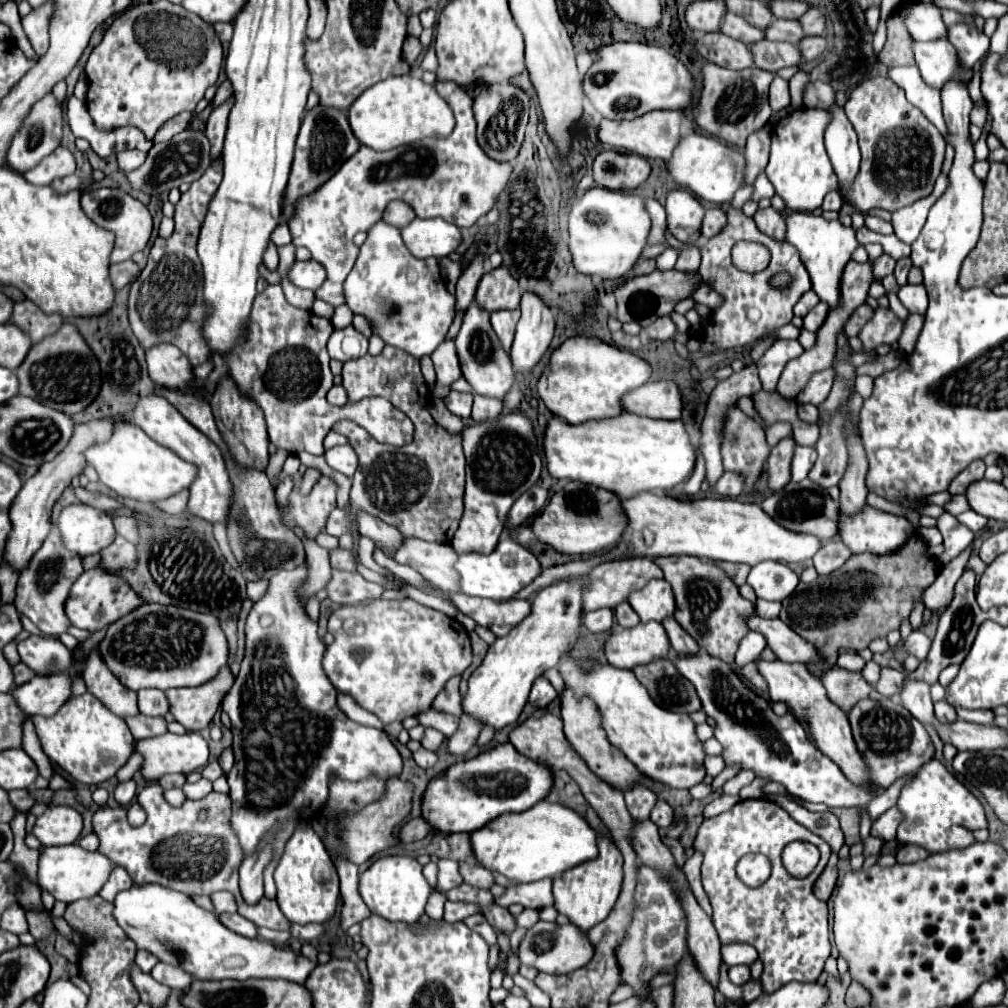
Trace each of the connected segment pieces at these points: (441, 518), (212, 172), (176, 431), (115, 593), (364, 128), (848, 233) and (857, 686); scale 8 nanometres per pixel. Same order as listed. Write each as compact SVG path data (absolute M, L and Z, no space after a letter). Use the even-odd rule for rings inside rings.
M385 345L379 355L365 355L343 363L343 387L349 393L349 401L359 401L371 395L389 399L415 423L415 437L409 445L391 447L377 443L353 421L339 421L333 425L333 431L345 435L359 455L359 469L353 475L351 485L351 489L357 489L357 503L349 507L349 513L335 509L327 519L325 533L335 537L351 533L357 513L365 511L383 523L397 527L403 537L415 537L429 543L449 543L463 515L465 453L461 433L453 435L437 425L425 407L429 387L421 375L419 359L395 349L393 345Z
M219 159L211 163L211 167L203 173L203 177L189 187L189 191L181 195L181 201L175 205L175 231L169 239L161 239L161 237L155 239L145 269L131 285L129 303L127 303L129 323L135 337L137 337L137 327L151 327L149 335L153 339L165 339L165 343L173 343L175 347L179 347L183 353L187 353L191 365L201 365L207 361L207 345L203 345L203 335L199 333L199 325L203 325L203 267L199 265L197 239L203 217L207 215L207 205L211 203L211 197L215 195L221 177L223 177L223 161Z
M147 395L143 397L133 415L131 415L133 423L137 427L141 427L147 435L151 435L157 443L169 447L171 451L175 451L181 459L191 461L199 467L199 475L191 485L191 497L189 497L189 511L209 523L225 523L227 521L227 513L229 513L229 505L231 505L231 493L233 493L233 485L229 481L229 473L227 467L223 463L223 455L219 451L219 447L203 433L199 433L199 429L195 429L165 397L159 395Z
M95 567L85 571L75 583L73 583L73 595L69 595L65 611L69 621L87 631L99 631L111 623L115 623L119 617L125 617L131 613L131 609L139 609L139 605L145 605L147 601L129 587L129 583L123 577L111 577L111 573L103 573L103 569Z
M413 75L391 77L375 83L355 99L347 111L347 117L359 143L375 151L389 151L423 137L447 137L455 127L455 119L447 101L439 97L433 85L427 85L423 79Z
M791 213L787 217L787 237L785 237L801 255L801 261L805 263L813 291L819 295L821 301L825 301L831 309L837 309L841 305L841 295L839 295L839 283L845 265L849 263L853 251L859 247L859 241L855 237L853 227L841 225L841 221L827 221L823 217L815 217L811 213Z
M837 665L825 669L821 675L821 681L823 681L831 701L837 703L847 713L861 699L867 699L875 691L873 685L867 683L859 671L847 671Z

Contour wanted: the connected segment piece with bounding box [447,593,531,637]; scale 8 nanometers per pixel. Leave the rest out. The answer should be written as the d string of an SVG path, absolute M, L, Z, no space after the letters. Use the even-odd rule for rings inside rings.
M447 593L457 607L475 619L481 627L487 627L493 631L497 637L505 637L515 625L519 625L531 611L531 603L523 599L513 599L505 603L497 603L491 599L479 599L479 597L469 597L463 593L451 595Z

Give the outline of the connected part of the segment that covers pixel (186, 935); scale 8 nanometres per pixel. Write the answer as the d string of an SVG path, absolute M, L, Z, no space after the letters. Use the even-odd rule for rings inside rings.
M133 885L127 891L121 891L115 897L115 919L119 927L127 933L129 939L137 943L137 949L145 949L159 957L159 961L177 965L185 969L195 979L285 979L295 983L305 983L309 973L317 963L305 959L301 953L295 953L291 949L277 947L271 941L265 939L247 939L239 937L237 933L231 933L215 913L195 905L187 895L179 891L171 891L163 885Z

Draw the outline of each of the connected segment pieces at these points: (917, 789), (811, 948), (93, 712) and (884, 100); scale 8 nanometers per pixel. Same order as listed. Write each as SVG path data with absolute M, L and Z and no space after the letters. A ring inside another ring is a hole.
M929 761L917 771L917 775L903 787L897 807L903 811L907 821L919 821L919 829L927 829L927 835L929 835L929 831L935 831L935 835L939 831L943 835L943 839L941 839L943 845L941 847L931 845L929 853L949 851L949 849L955 849L955 847L963 849L967 845L973 845L975 837L973 837L971 831L987 829L985 811L983 811L983 805L979 803L979 799L973 793L969 793L955 779L955 775L949 772L946 767L943 767L939 761ZM943 777L947 777L947 781L943 781ZM917 799L923 799L923 801L919 801L919 819L913 813L913 801L917 801ZM955 825L963 825L965 829L955 827ZM951 827L953 827L953 835L945 835L945 833L951 833Z
M745 799L729 811L705 819L697 831L693 847L703 853L701 879L713 905L713 925L719 939L723 945L749 943L759 951L759 959L765 965L761 975L763 991L773 993L791 981L817 981L825 959L831 955L831 943L827 903L813 895L813 883L829 861L829 845L819 835L799 825L777 803L767 799ZM797 839L809 841L821 851L815 871L805 879L791 877L781 863L783 847ZM745 853L761 853L771 861L773 871L765 881L765 887L751 889L737 877L735 865Z
M91 693L71 697L55 715L33 717L45 755L77 783L101 783L111 779L133 753L133 735L125 719L117 717Z
M873 77L859 83L845 113L857 131L861 147L861 167L847 191L847 199L859 213L875 207L897 211L923 199L933 191L935 179L941 173L945 155L945 139L937 127L905 99L905 91L887 77Z

